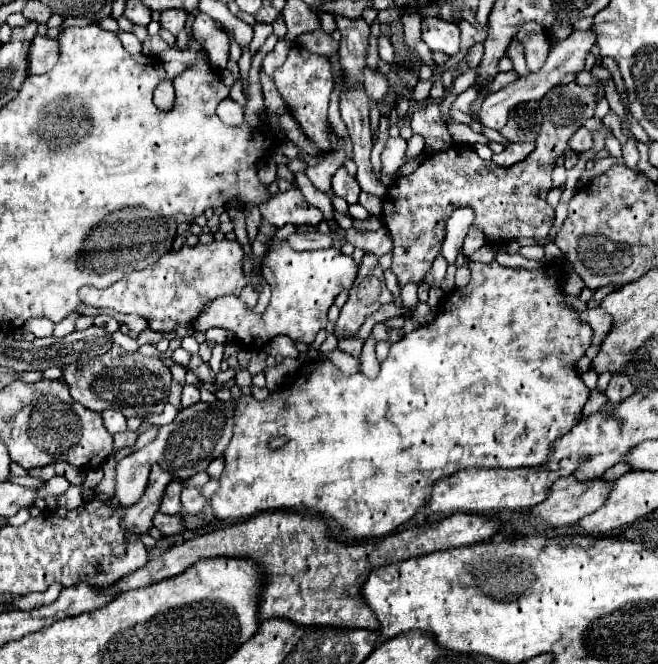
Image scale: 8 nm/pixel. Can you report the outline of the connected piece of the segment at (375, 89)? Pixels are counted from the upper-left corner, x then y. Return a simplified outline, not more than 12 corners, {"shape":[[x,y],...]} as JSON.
{"shape":[[367,66],[365,90],[381,102],[389,92],[389,82],[383,74],[373,74]]}

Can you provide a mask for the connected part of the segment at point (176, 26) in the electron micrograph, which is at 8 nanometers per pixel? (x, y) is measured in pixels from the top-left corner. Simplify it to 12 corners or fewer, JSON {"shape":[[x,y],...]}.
{"shape":[[185,10],[161,12],[161,28],[177,36],[187,20]]}

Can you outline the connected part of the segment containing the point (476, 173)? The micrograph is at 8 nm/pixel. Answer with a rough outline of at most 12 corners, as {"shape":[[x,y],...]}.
{"shape":[[555,86],[535,150],[503,170],[433,152],[383,198],[399,286],[421,282],[455,208],[489,244],[545,238],[545,196],[595,86]]}

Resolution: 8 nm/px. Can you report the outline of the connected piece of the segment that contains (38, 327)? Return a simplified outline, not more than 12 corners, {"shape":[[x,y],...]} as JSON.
{"shape":[[45,318],[27,320],[29,328],[37,338],[53,334],[53,322]]}

